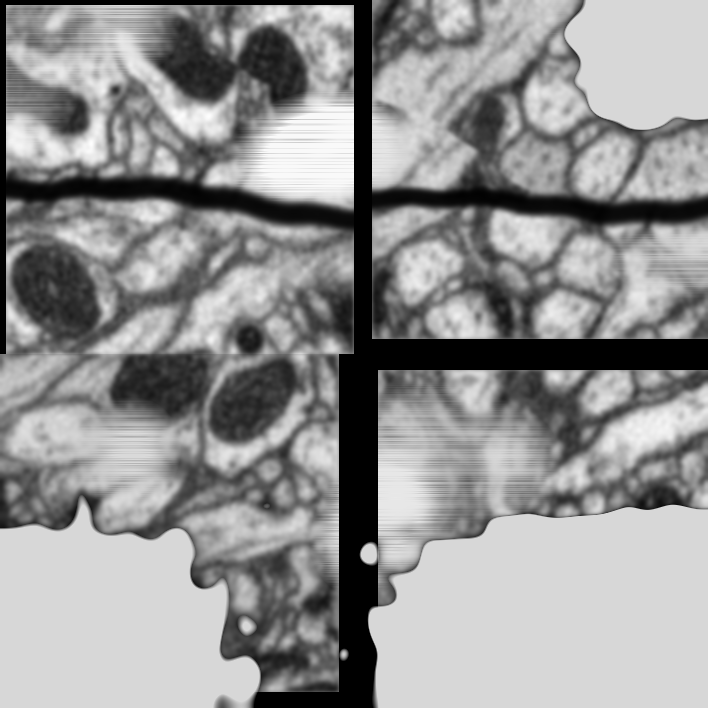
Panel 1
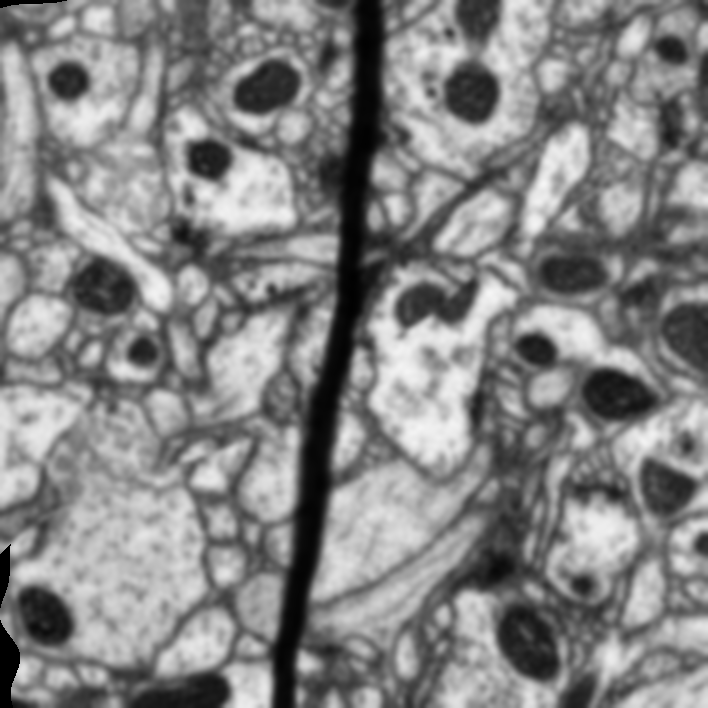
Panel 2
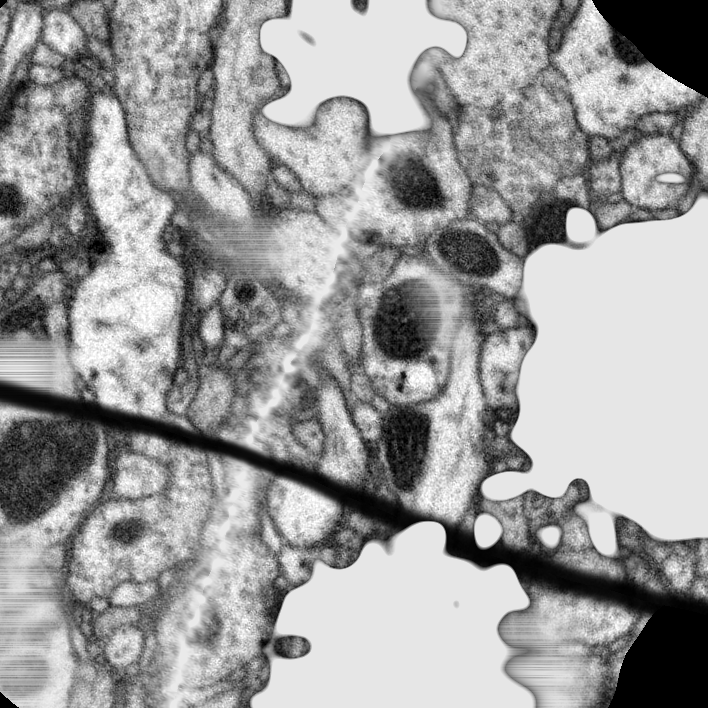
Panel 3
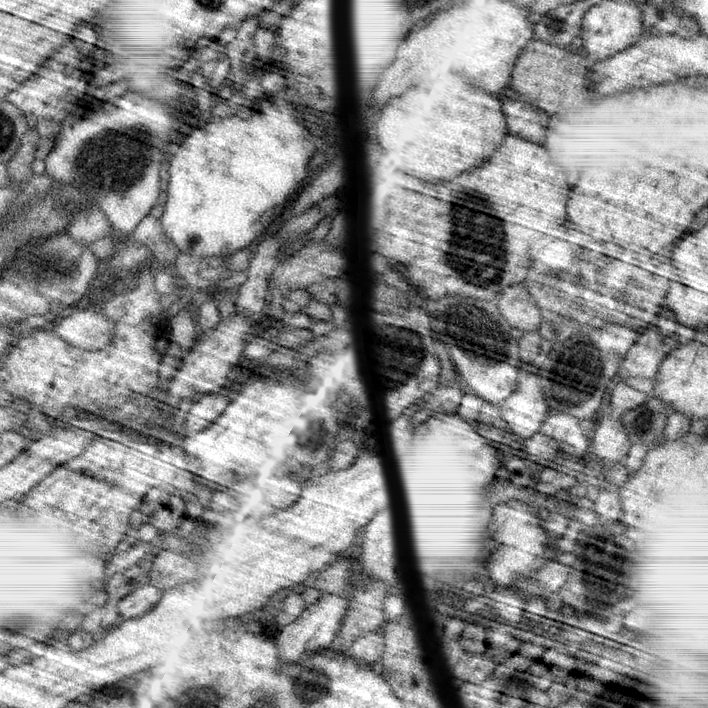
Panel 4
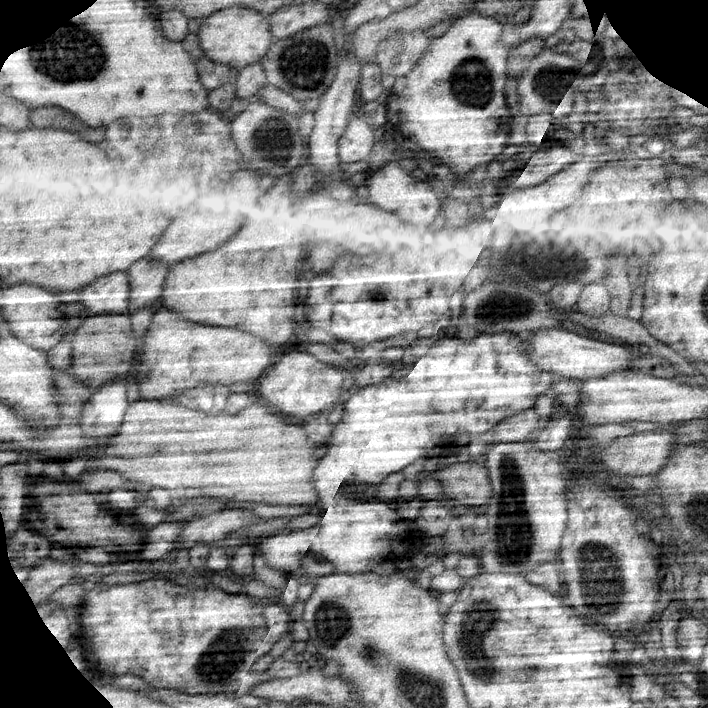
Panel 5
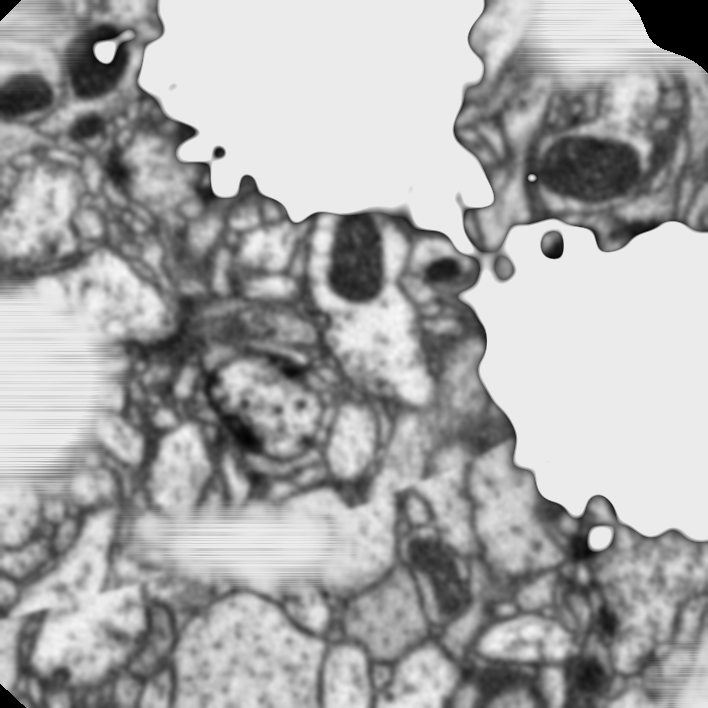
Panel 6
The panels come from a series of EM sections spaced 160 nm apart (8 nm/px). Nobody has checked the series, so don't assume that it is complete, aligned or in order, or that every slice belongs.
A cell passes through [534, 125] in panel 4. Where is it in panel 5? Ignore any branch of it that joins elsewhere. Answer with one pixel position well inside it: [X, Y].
[148, 276]

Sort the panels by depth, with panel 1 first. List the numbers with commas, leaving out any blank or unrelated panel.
1, 6, 2, 5, 3, 4

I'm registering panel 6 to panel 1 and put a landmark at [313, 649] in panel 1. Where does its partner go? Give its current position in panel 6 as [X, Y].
[134, 119]

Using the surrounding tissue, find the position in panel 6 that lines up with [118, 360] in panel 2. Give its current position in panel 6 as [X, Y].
[98, 503]

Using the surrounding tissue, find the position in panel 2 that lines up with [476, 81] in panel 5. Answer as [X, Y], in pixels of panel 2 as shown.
[215, 155]

